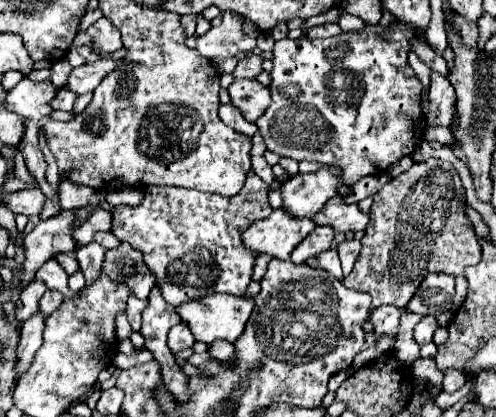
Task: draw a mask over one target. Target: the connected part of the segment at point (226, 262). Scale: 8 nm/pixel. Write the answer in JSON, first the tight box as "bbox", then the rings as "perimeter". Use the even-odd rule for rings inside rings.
{"bbox":[111,172,269,306],"perimeter":[[[249,172],[241,192],[231,198],[185,188],[145,188],[145,198],[137,208],[115,206],[111,210],[111,232],[143,254],[165,302],[177,306],[207,296],[207,292],[239,292],[243,296],[251,282],[255,256],[241,244],[241,232],[269,214],[267,184]]]}

